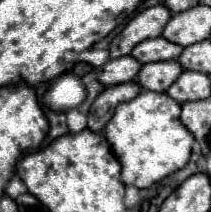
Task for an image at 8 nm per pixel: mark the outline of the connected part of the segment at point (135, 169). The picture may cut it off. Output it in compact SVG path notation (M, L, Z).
M140 91L138 97L116 107L116 113L104 127L104 137L122 165L124 185L146 189L170 173L186 167L194 137L186 131L186 127L182 127L178 111L180 105L174 99L156 91Z

